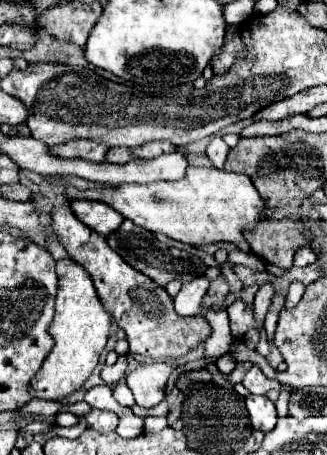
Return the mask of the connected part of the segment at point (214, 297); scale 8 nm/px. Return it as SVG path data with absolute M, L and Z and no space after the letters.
M218 276L216 280L210 282L210 288L202 300L204 310L210 310L212 306L220 306L226 296L228 296L228 282L224 276Z

